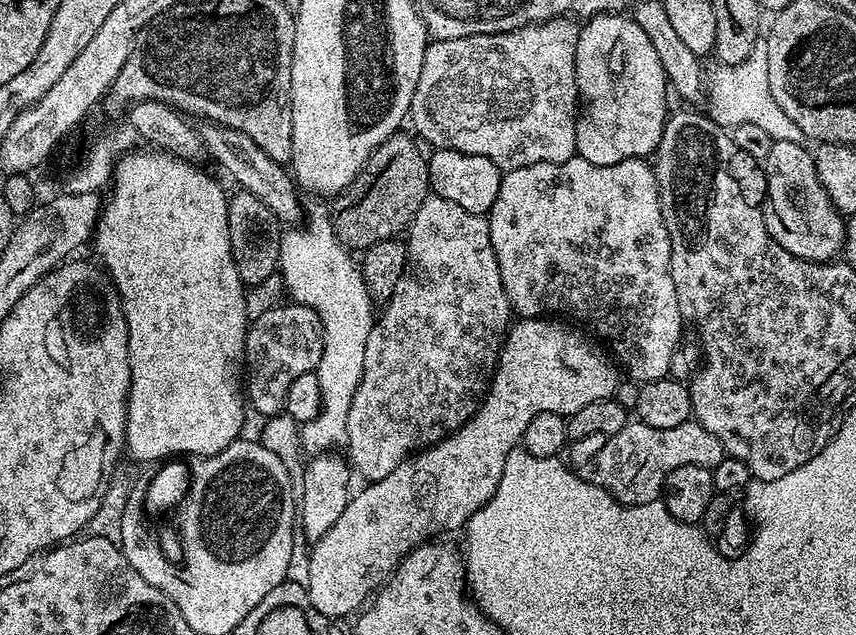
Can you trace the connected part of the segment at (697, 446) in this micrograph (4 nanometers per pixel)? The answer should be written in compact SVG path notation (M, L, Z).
M629 422L625 428L618 430L618 434L607 437L601 444L604 445L581 468L578 468L578 475L586 482L609 492L620 504L645 504L659 500L670 470L678 470L678 466L691 464L714 469L726 455L722 442L718 442L718 438L710 434L710 430L695 422L673 426L670 430L654 430L639 422Z

